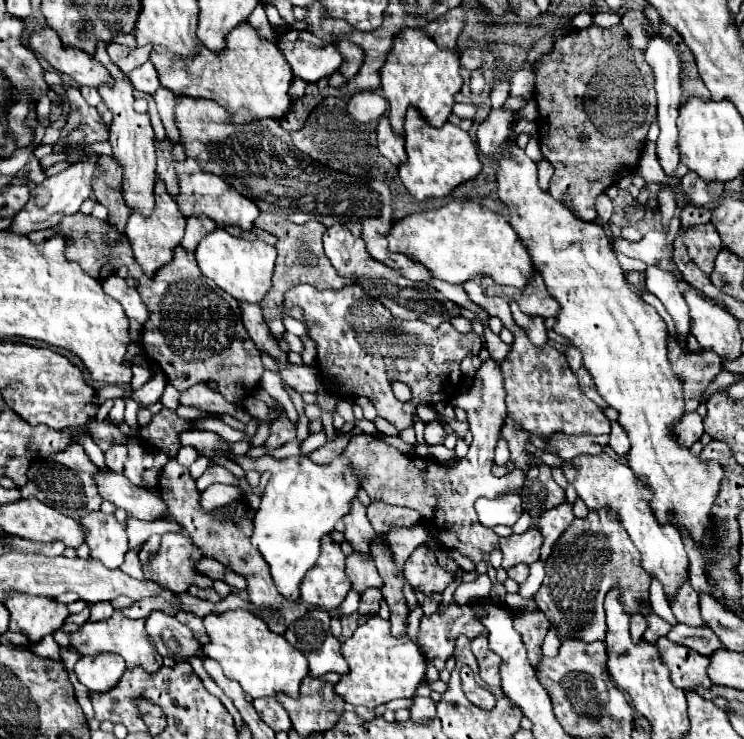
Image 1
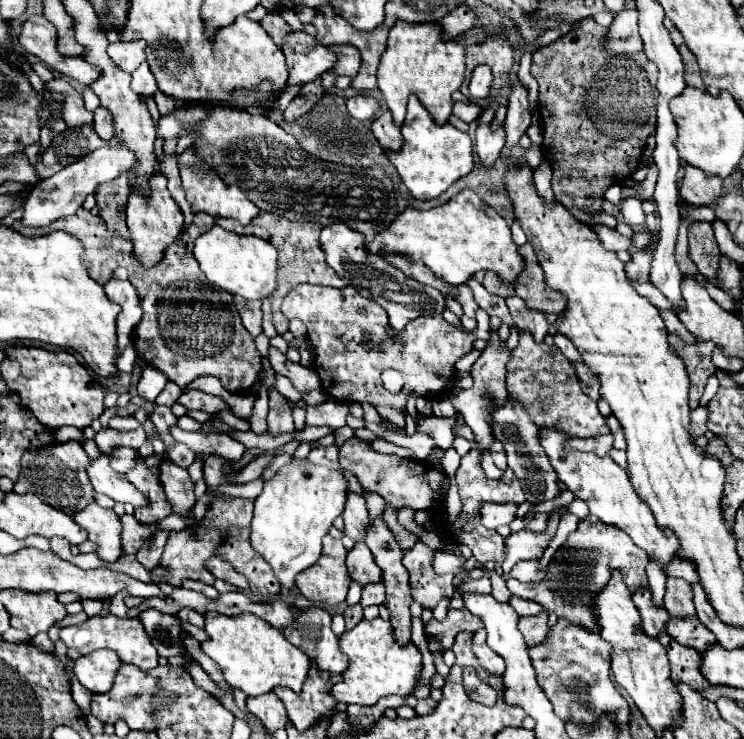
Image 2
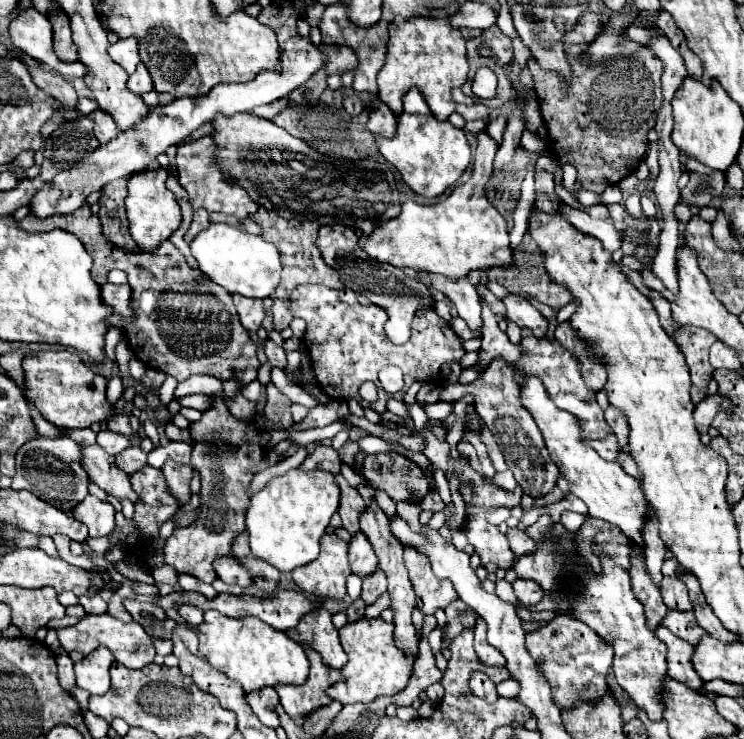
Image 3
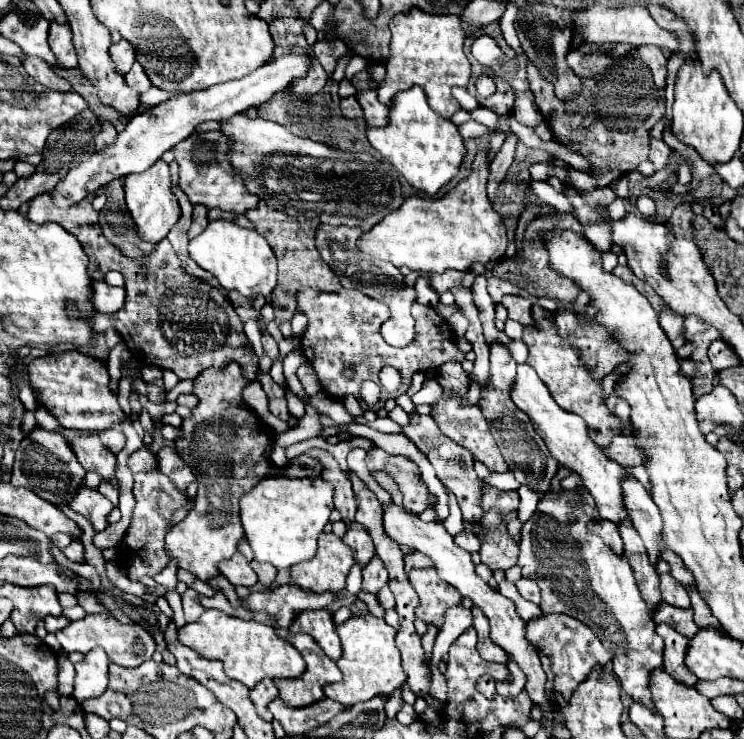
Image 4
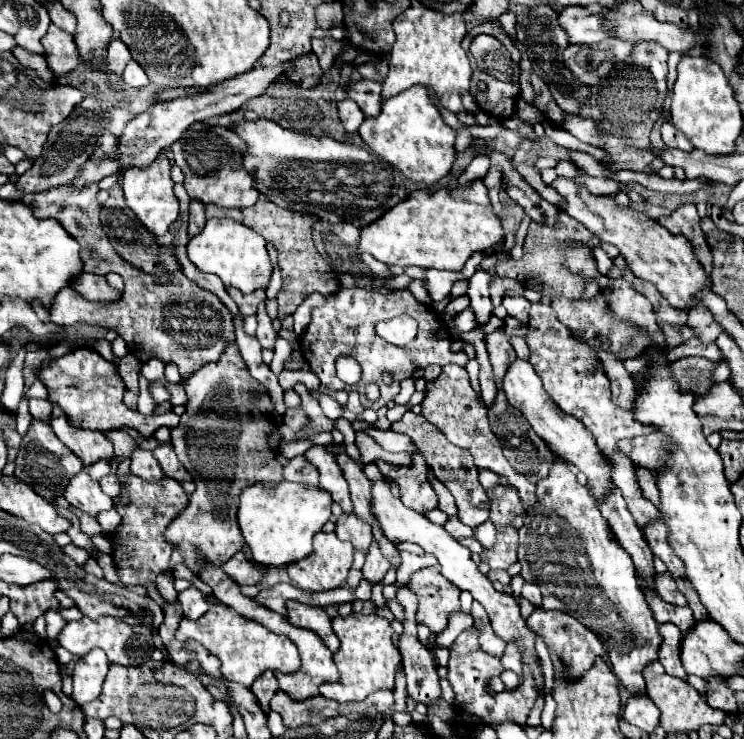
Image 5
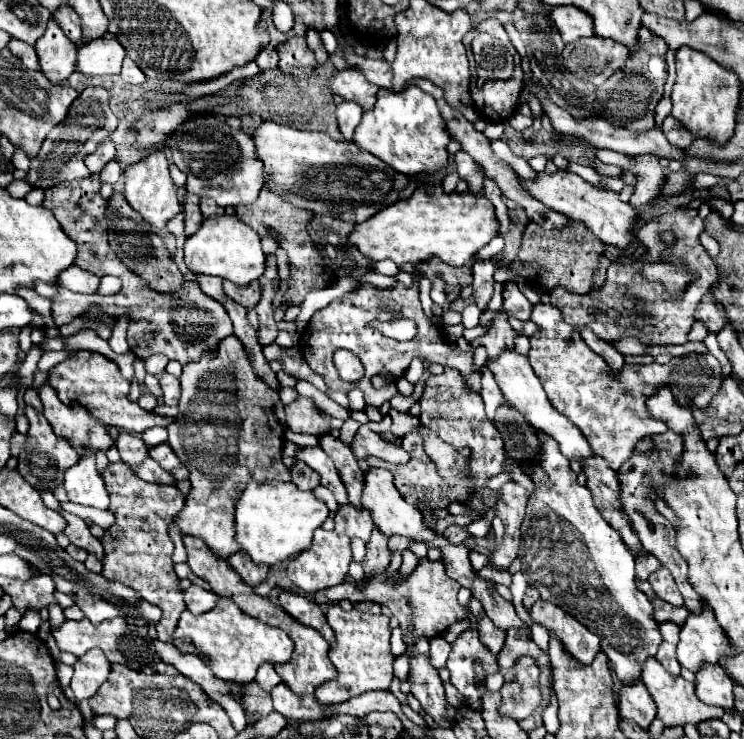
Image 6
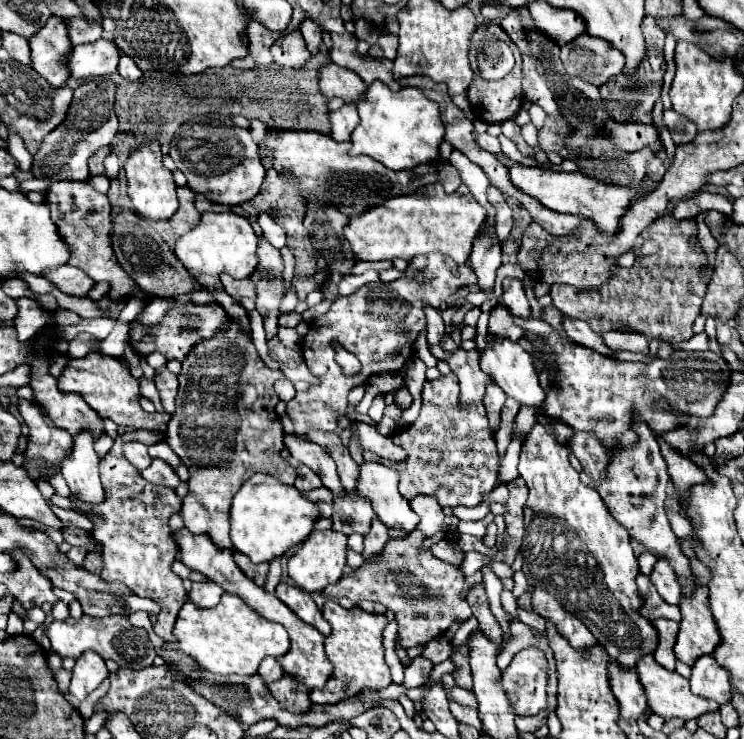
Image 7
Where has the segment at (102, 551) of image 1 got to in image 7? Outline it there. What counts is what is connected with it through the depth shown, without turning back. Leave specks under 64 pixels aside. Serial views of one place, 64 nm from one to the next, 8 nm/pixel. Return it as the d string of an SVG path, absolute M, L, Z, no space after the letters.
M90 430L74 436L72 452L64 458L62 476L70 490L76 492L84 502L102 502L104 490L98 474L98 454L94 450L94 434Z

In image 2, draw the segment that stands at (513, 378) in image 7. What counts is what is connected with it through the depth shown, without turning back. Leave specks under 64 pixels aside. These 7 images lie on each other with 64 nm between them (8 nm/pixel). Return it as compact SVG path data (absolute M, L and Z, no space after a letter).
M554 426L542 428L540 434L542 434L540 444L542 444L544 452L548 454L552 466L556 468L558 478L566 484L566 488L576 498L580 498L588 504L590 514L598 516L606 524L612 524L612 526L618 526L620 530L624 530L638 548L648 552L648 556L656 558L662 566L668 564L672 556L676 556L676 550L678 550L676 536L670 530L660 530L656 526L652 510L644 504L644 500L632 488L632 482L630 482L630 476L626 470L622 470L610 456L600 458L592 452L580 452L580 450L568 452L564 442L570 440L570 436L562 430L556 430Z

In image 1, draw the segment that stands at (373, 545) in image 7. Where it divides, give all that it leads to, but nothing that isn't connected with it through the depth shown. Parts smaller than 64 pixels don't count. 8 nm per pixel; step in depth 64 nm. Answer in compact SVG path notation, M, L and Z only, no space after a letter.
M368 588L368 590L364 590L364 592L362 592L362 598L360 598L360 608L358 608L358 612L360 612L360 614L378 612L378 608L380 608L380 602L382 602L380 588Z

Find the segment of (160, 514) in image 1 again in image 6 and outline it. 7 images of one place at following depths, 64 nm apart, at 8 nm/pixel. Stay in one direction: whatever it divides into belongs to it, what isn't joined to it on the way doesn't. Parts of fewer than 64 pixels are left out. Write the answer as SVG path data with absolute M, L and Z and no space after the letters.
M48 382L38 388L38 396L44 406L42 414L52 424L52 430L58 436L68 438L76 450L80 446L88 446L92 450L108 450L112 446L106 426L84 410L84 406L60 402L56 390Z

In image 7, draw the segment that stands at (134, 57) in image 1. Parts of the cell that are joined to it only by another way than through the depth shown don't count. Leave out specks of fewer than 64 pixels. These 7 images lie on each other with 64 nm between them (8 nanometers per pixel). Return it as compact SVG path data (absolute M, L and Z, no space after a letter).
M98 40L92 44L72 46L68 56L64 56L64 66L70 70L72 78L88 80L94 76L108 76L116 72L120 50L114 42Z

